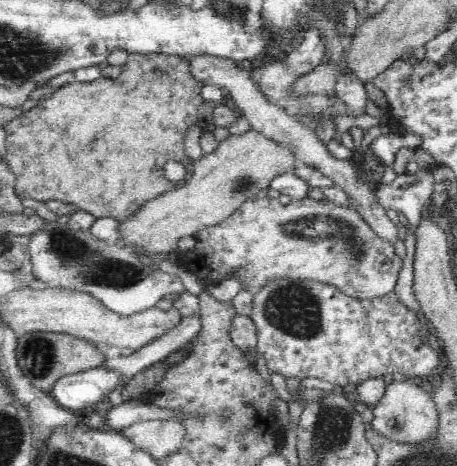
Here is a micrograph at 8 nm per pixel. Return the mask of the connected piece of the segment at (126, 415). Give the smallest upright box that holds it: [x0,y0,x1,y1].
[102,401,175,431]

